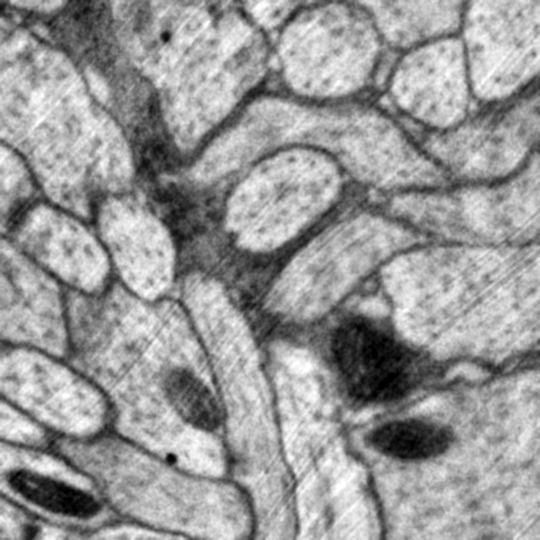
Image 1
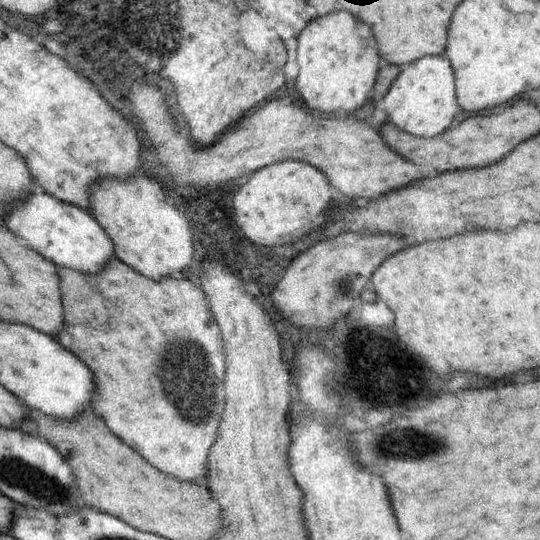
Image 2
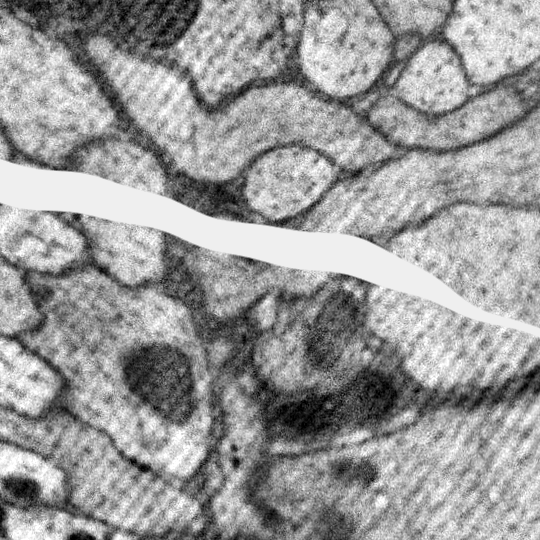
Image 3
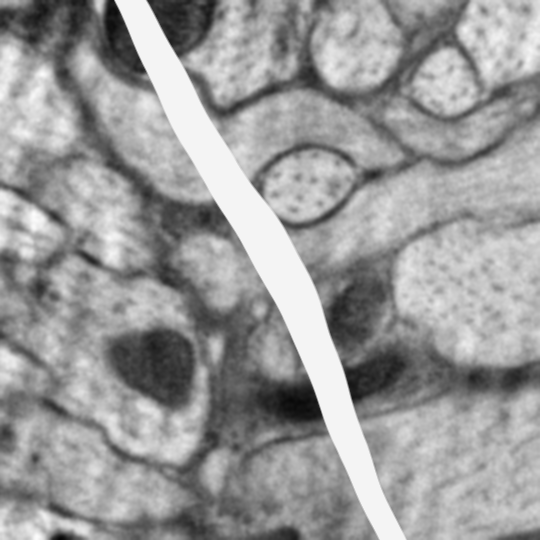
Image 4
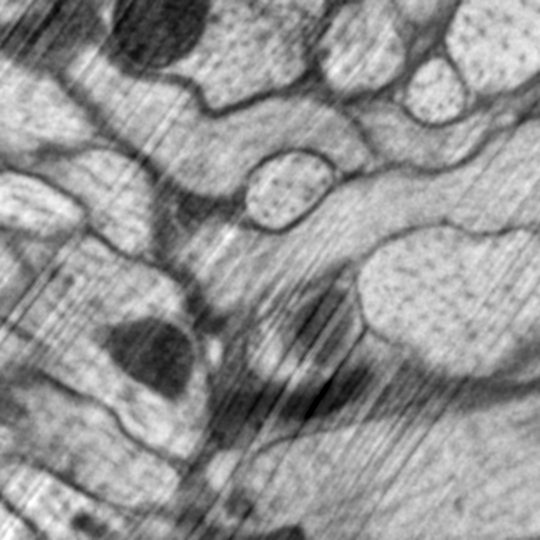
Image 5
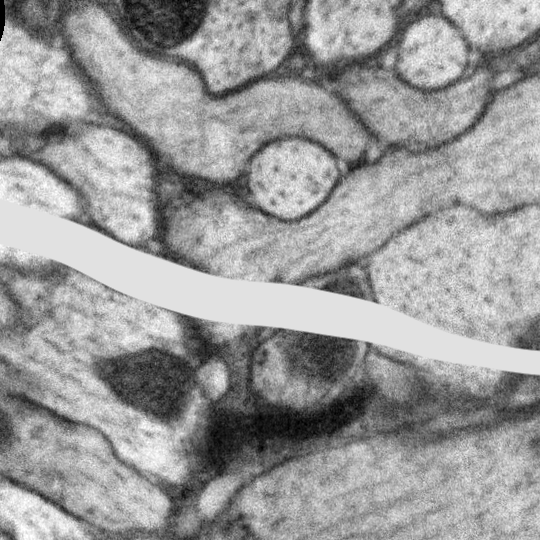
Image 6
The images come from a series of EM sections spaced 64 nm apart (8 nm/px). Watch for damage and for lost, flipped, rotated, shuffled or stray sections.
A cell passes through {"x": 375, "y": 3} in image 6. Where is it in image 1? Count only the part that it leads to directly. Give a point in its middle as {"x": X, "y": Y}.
{"x": 330, "y": 48}

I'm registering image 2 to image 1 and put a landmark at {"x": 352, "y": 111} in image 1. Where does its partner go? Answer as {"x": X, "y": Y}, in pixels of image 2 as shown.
{"x": 350, "y": 128}

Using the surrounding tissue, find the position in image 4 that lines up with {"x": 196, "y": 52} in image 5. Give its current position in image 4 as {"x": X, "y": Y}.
{"x": 206, "y": 47}

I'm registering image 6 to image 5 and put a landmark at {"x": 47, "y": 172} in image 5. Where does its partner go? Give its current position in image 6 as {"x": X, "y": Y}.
{"x": 52, "y": 157}

